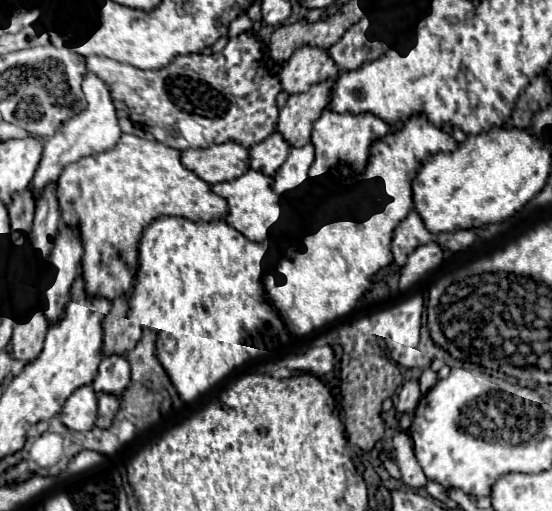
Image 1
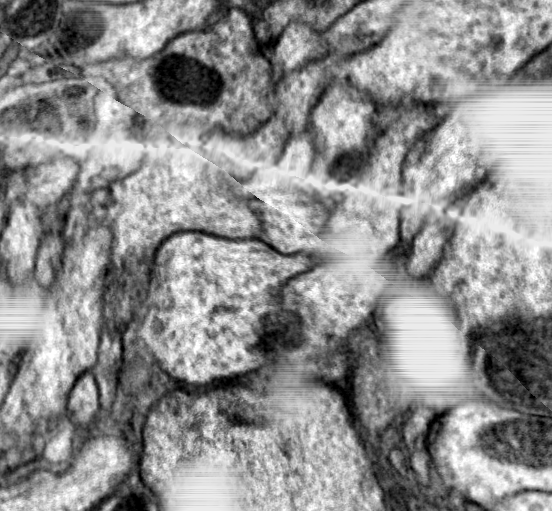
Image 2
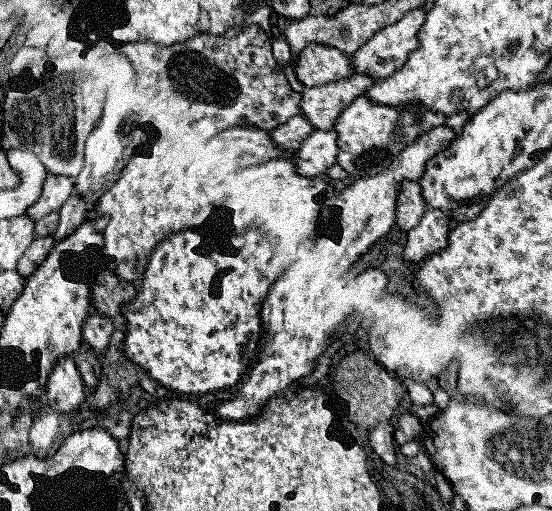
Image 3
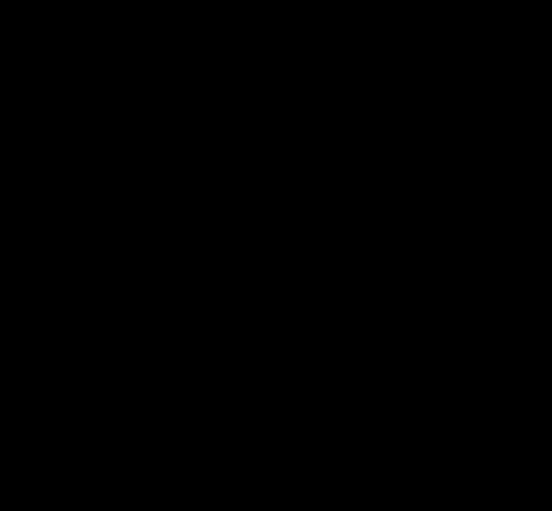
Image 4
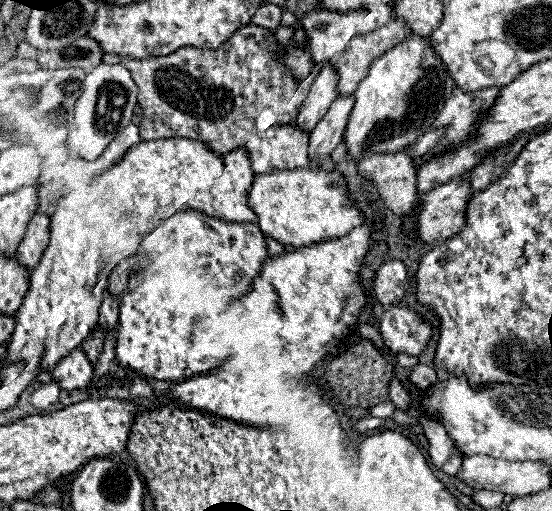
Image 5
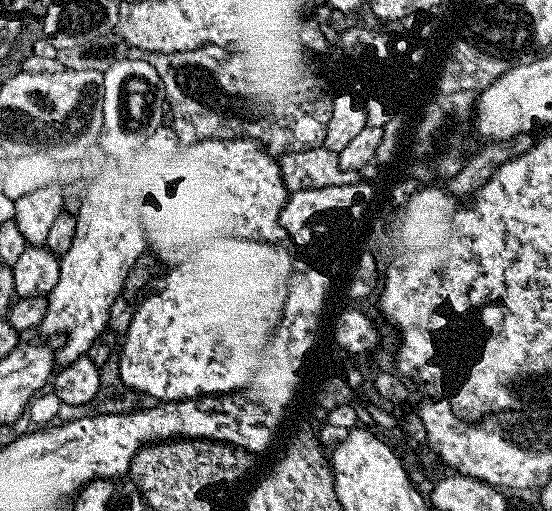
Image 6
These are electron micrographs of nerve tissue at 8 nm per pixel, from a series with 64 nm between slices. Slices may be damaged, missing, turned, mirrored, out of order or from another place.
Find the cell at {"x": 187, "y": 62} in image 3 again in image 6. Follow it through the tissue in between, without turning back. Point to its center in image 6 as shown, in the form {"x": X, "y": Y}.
{"x": 218, "y": 95}

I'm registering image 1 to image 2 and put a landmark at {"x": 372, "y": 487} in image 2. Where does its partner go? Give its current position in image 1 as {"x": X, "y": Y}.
{"x": 357, "y": 481}

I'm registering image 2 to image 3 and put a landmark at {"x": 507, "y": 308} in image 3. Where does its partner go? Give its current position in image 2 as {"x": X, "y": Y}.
{"x": 513, "y": 322}

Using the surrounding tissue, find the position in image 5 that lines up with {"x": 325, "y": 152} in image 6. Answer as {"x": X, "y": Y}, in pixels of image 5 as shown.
{"x": 301, "y": 126}

